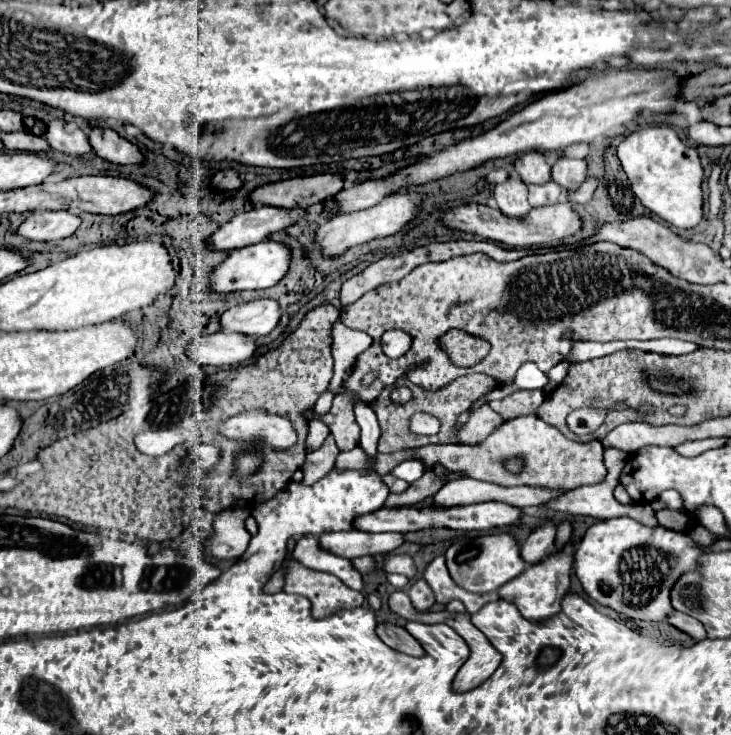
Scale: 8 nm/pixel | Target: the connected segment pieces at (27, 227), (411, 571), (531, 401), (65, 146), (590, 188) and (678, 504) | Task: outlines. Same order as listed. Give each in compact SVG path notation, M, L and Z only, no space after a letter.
M38 210L26 218L18 234L28 240L50 242L72 236L80 224L82 218L70 210Z
M396 554L392 558L386 560L384 568L388 572L396 572L396 574L404 574L408 578L414 578L416 576L416 564L414 560L408 556L408 554Z
M516 390L510 396L496 400L494 412L498 412L504 420L512 420L524 414L536 414L542 402L544 402L542 390Z
M52 118L46 122L44 138L50 144L50 148L66 154L76 154L76 156L90 154L92 150L88 144L88 136L80 128L76 132L68 132L66 126L68 122L62 118Z
M586 178L586 182L580 186L580 190L576 194L568 194L568 200L570 202L578 202L578 204L584 204L592 198L592 194L596 192L596 188L600 186L600 180L598 178Z
M666 490L660 494L660 500L666 503L666 508L671 510L681 510L683 509L683 500L678 492L674 490Z

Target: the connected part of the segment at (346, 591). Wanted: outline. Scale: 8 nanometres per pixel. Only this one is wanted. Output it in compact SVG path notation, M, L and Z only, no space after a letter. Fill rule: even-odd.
M296 560L286 564L284 590L306 596L312 602L312 612L318 620L328 618L344 608L358 608L364 602L361 592L353 594L353 590L342 584L336 576L304 568Z

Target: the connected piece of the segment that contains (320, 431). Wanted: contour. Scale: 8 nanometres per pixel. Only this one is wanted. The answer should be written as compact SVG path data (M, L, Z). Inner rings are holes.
M311 420L309 422L308 435L306 438L306 450L315 451L329 435L328 427L320 420Z

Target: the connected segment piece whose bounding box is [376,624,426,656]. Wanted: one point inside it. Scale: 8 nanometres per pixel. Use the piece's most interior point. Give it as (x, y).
(396, 637)

